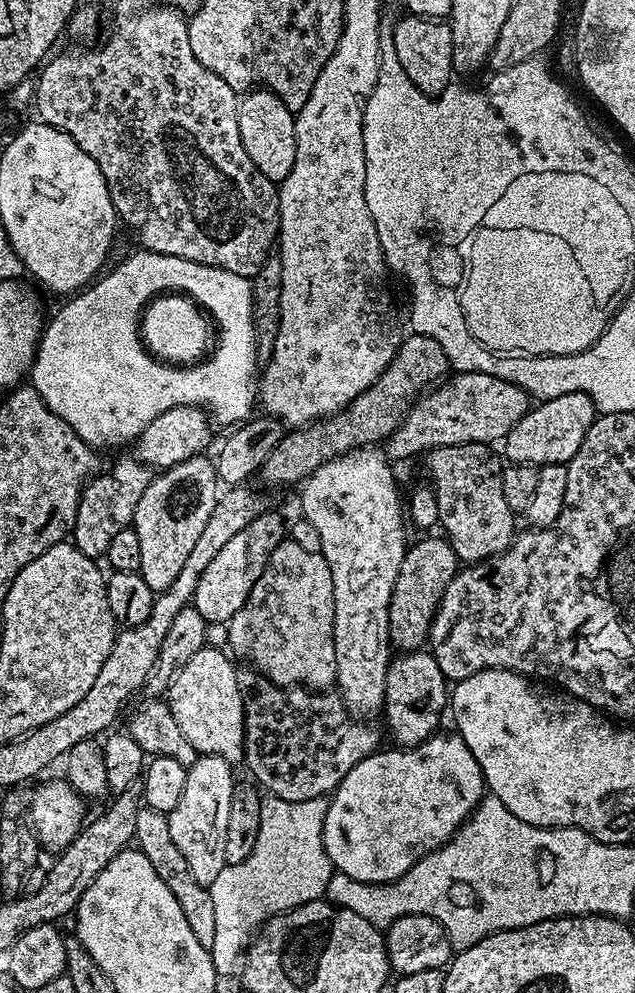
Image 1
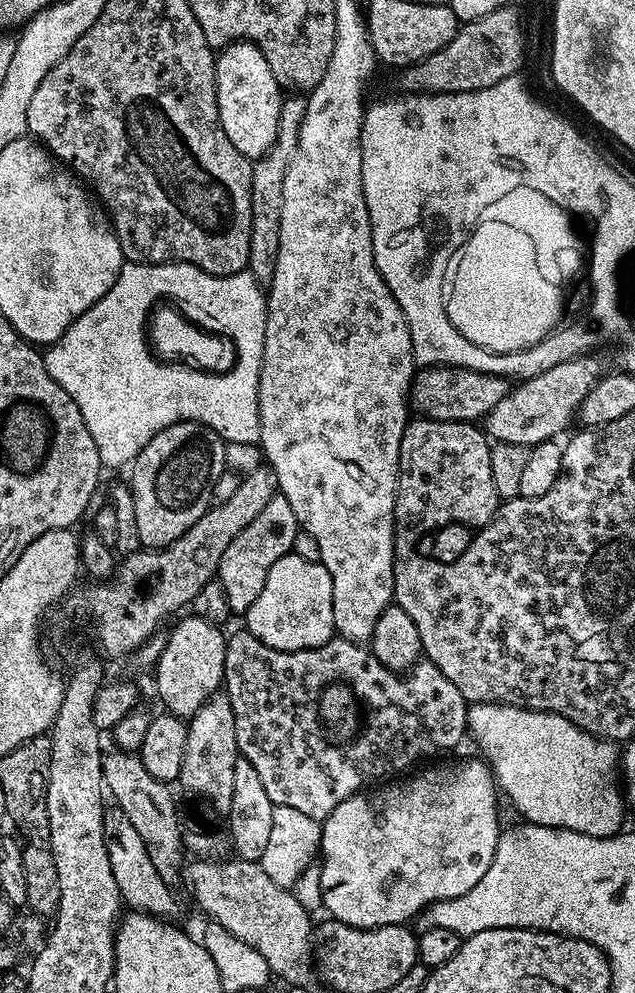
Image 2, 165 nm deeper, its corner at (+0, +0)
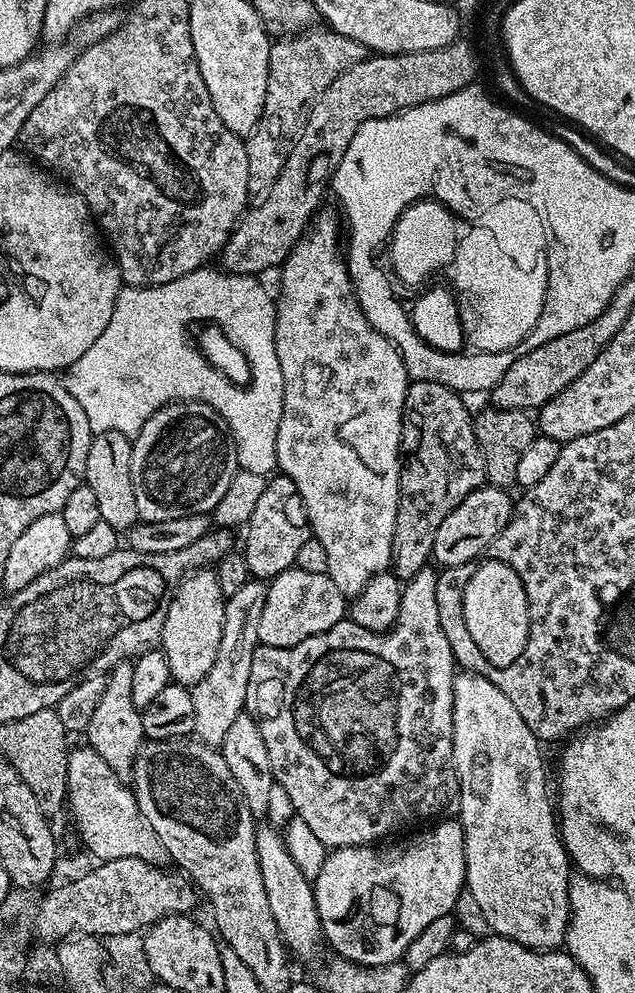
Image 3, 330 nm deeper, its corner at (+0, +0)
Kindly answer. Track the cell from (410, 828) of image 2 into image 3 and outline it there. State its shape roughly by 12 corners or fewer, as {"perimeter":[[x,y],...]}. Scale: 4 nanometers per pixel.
{"perimeter":[[464,828],[333,848],[314,872],[327,947],[403,961],[465,891]]}

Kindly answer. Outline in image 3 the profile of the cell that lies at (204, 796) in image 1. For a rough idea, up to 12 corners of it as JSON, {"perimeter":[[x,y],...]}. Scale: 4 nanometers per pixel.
{"perimeter":[[268,584],[224,602],[222,642],[192,688],[194,736],[223,745],[244,711]]}

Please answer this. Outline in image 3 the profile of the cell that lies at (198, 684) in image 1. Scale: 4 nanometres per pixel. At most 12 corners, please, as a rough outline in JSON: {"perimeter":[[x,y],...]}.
{"perimeter":[[211,567],[189,572],[166,604],[159,647],[173,681],[210,674],[224,602]]}

